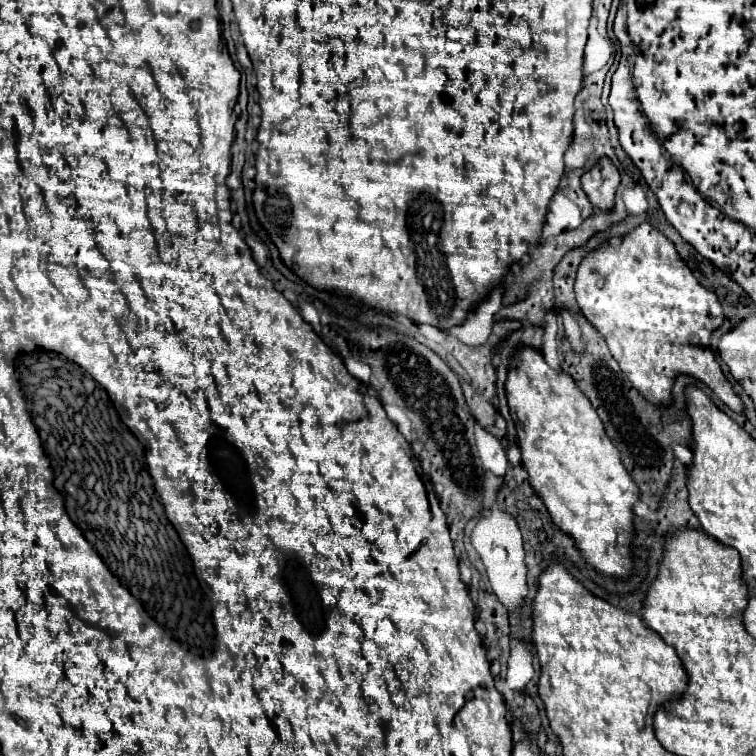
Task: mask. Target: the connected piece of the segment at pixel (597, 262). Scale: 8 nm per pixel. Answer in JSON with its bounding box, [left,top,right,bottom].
[575,223,745,413]

